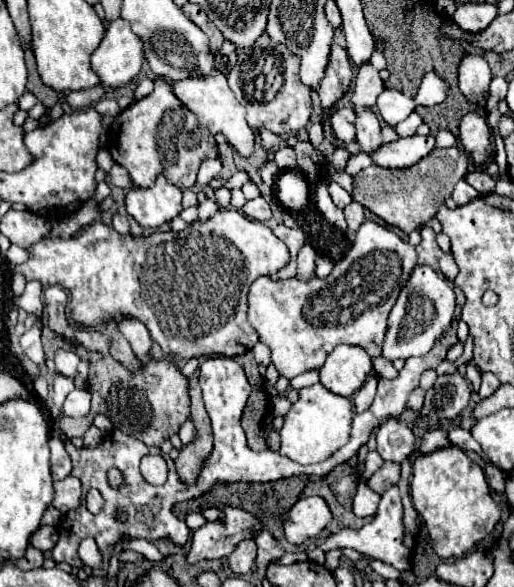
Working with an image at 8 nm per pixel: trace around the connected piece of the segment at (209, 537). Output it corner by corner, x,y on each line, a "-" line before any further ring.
223,507
223,513
225,521
207,521
203,527
193,531
191,549
187,553
189,563
229,557
241,541
255,539
263,531
259,519
243,509

